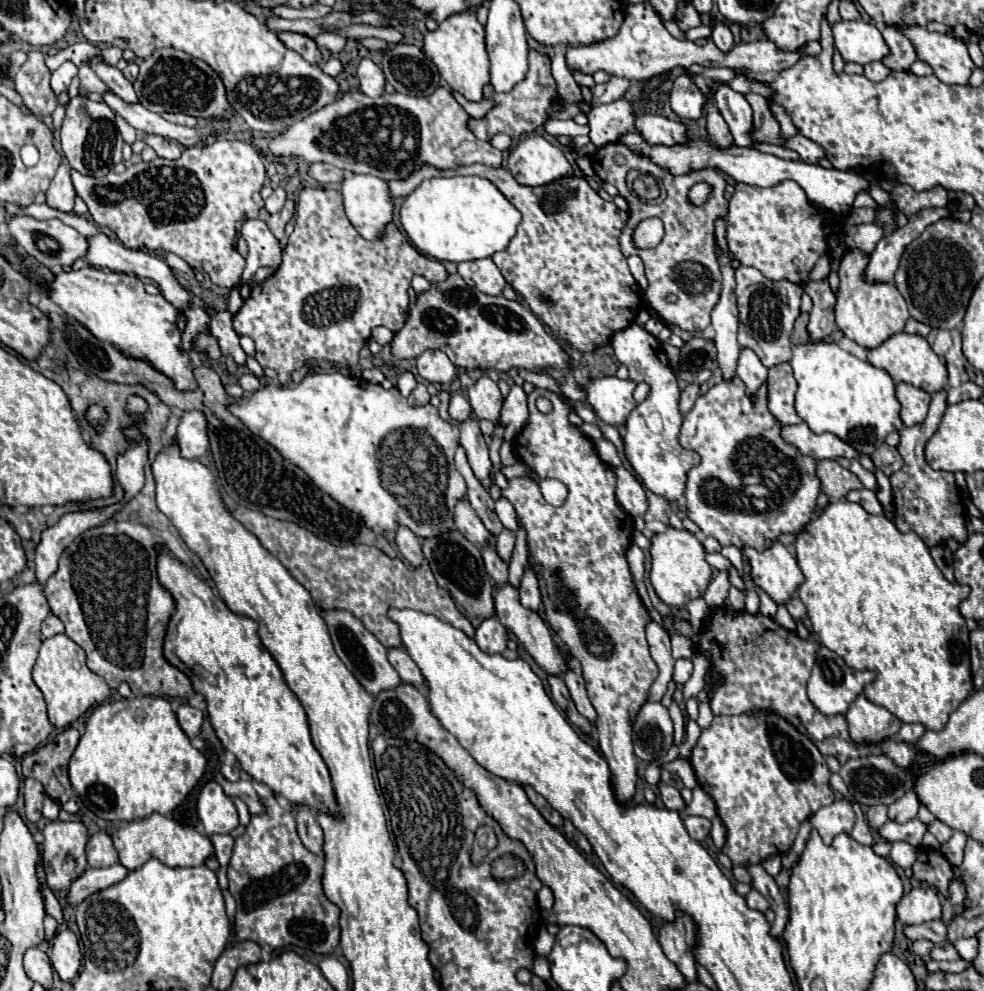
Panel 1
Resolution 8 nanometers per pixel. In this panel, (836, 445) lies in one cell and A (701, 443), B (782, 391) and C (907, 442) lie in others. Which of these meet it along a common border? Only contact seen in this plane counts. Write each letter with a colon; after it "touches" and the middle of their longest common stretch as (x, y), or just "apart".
A: touches (796, 447)
B: touches (792, 424)
C: apart

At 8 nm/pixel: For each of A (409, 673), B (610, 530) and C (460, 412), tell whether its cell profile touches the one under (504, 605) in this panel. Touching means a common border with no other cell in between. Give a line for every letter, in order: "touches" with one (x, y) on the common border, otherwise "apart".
A: apart
B: touches (548, 625)
C: apart

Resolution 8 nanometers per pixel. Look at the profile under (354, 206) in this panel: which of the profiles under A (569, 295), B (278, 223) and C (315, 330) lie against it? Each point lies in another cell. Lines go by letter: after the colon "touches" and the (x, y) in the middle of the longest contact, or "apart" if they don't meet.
A: touches (389, 190)
B: apart
C: touches (354, 226)

